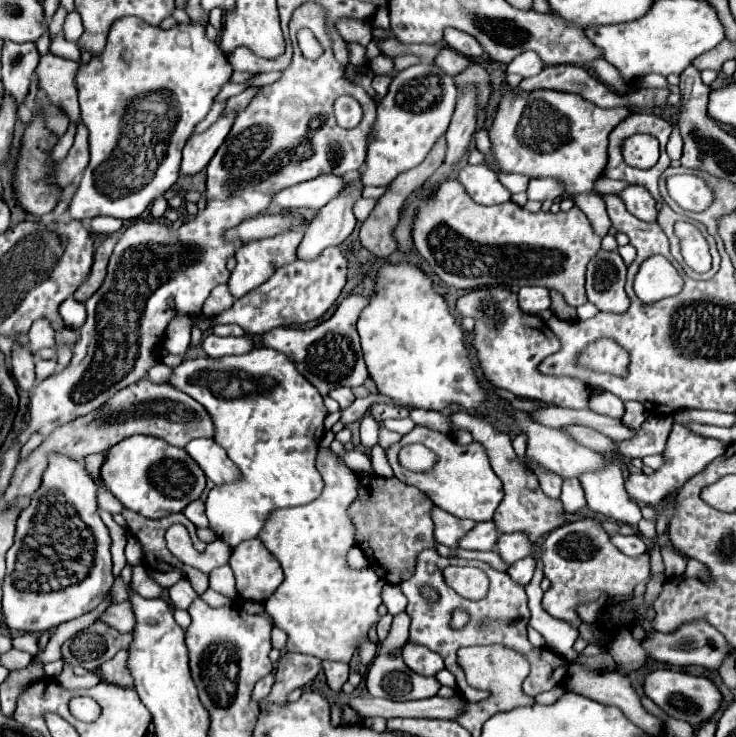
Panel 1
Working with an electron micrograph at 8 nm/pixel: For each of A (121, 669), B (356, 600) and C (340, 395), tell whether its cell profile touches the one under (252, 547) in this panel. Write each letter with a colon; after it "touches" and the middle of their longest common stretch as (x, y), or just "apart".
A: apart
B: touches (277, 562)
C: apart

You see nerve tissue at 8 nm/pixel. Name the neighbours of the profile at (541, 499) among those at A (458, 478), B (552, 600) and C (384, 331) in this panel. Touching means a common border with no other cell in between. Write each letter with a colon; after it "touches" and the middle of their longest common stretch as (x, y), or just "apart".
A: touches (493, 472)
B: touches (551, 530)
C: touches (467, 410)

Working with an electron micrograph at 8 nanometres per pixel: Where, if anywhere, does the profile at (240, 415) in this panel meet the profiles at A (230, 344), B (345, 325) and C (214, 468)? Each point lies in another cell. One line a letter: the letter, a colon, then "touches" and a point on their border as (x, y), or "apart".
A: touches (230, 355)
B: touches (283, 354)
C: touches (231, 460)

